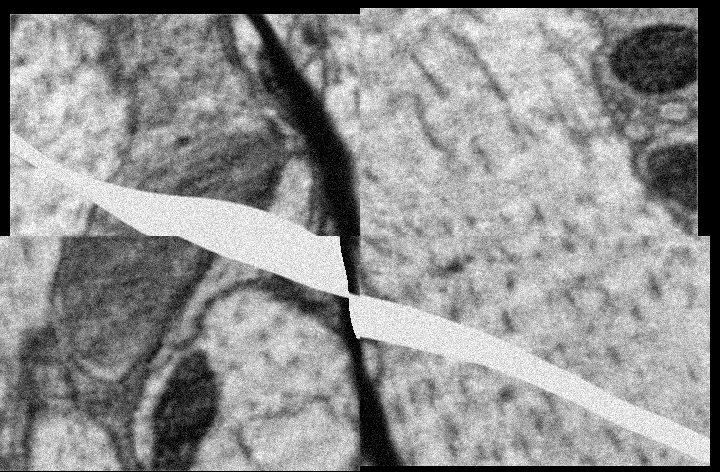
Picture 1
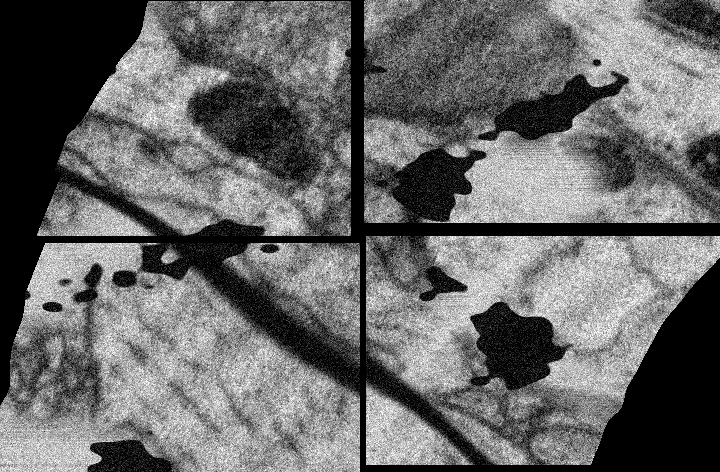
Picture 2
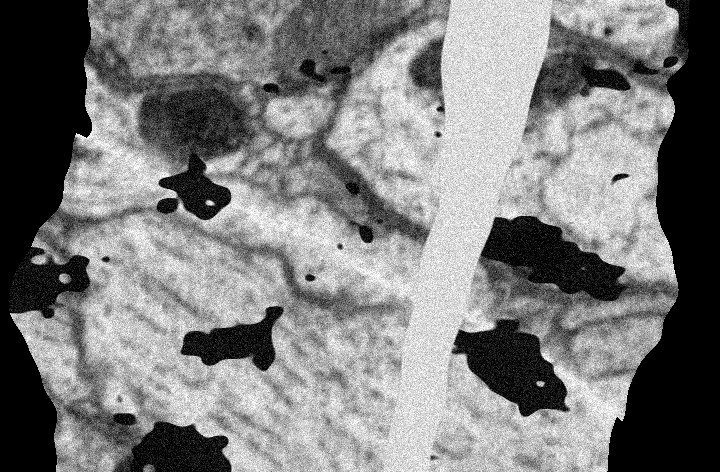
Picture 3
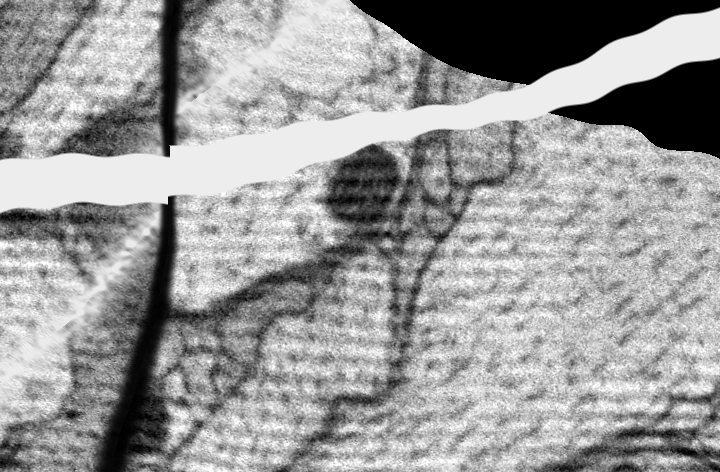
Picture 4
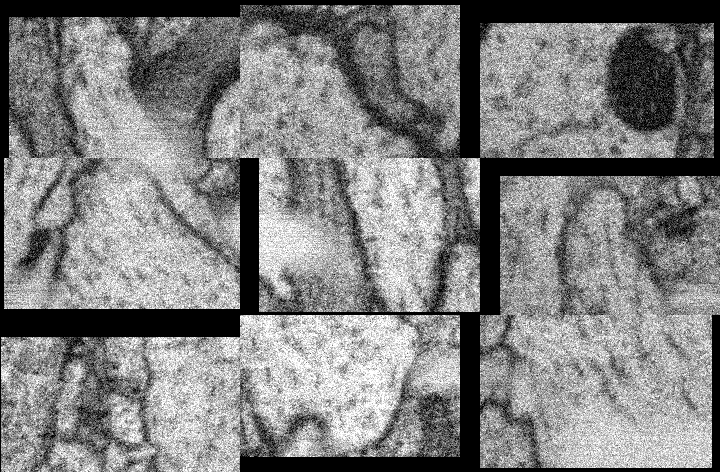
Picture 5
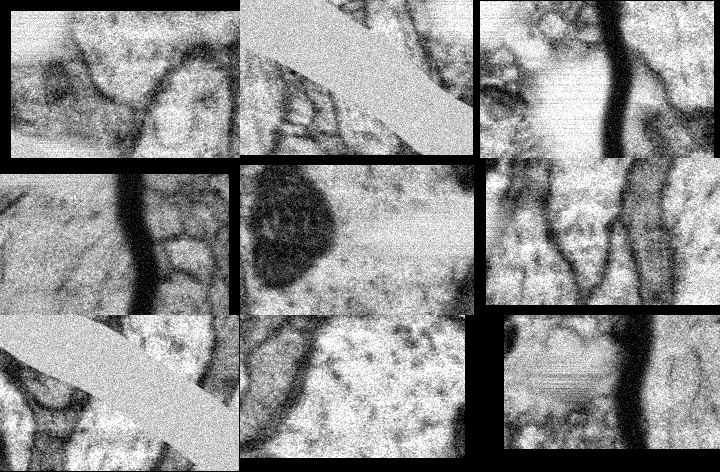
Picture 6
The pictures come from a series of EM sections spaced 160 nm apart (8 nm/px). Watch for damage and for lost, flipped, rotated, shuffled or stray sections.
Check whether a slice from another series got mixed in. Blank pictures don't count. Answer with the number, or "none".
none

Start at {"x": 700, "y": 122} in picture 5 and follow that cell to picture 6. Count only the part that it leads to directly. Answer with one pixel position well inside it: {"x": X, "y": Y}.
{"x": 187, "y": 256}

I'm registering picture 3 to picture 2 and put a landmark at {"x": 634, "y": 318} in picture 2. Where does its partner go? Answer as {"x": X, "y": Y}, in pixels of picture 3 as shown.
{"x": 642, "y": 198}

